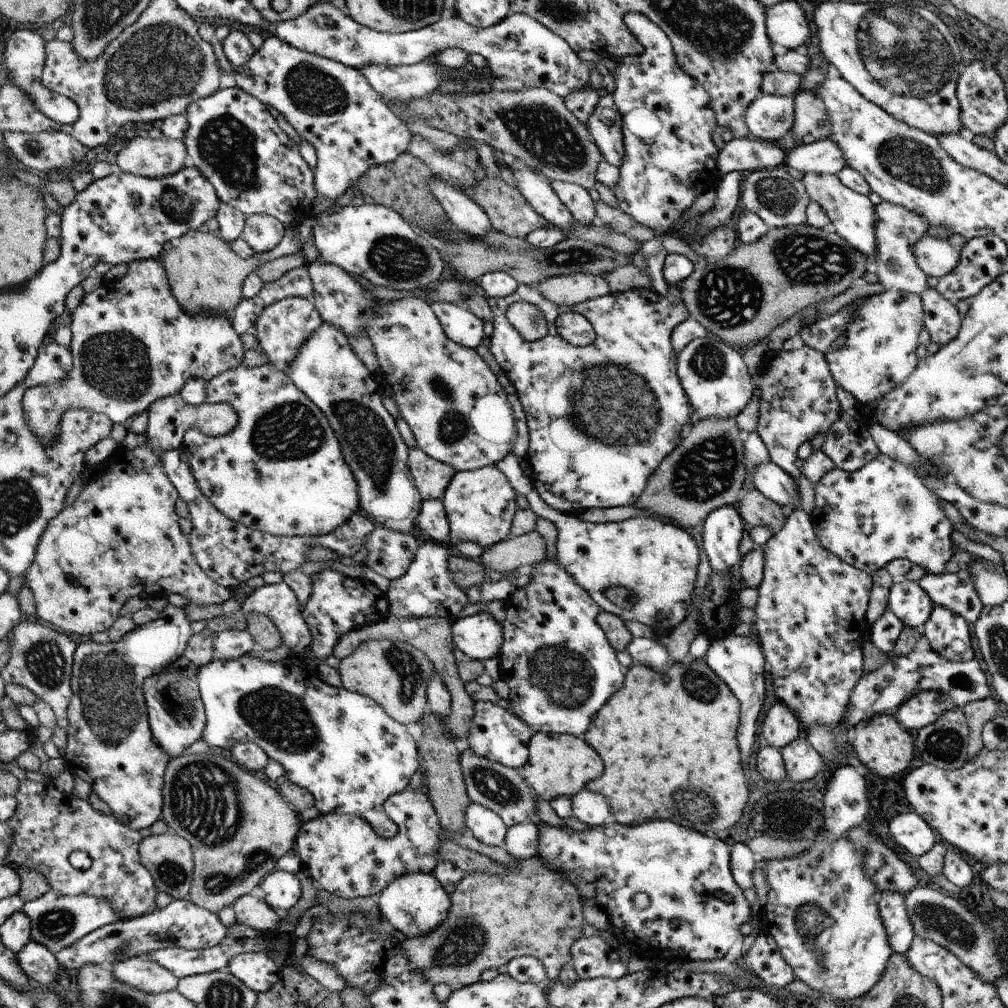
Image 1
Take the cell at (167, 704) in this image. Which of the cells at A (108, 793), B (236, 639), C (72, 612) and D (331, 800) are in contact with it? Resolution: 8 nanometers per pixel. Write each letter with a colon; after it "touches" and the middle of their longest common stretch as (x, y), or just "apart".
A: touches (148, 711)
B: apart
C: apart
D: touches (204, 707)

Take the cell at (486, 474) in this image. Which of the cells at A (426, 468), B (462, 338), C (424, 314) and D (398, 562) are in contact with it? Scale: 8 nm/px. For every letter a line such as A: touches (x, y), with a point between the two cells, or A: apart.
A: touches (447, 485)
B: apart
C: touches (476, 468)
D: apart

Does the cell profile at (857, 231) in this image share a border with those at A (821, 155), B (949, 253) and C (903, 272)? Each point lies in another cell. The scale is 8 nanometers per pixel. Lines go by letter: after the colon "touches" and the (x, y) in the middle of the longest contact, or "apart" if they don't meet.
A: touches (821, 172)
B: apart
C: touches (875, 233)

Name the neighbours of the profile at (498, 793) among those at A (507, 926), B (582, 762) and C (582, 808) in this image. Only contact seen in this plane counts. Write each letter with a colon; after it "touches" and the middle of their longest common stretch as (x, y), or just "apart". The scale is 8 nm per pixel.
A: apart
B: touches (526, 781)
C: apart

